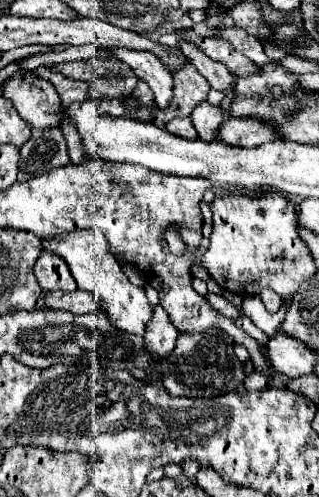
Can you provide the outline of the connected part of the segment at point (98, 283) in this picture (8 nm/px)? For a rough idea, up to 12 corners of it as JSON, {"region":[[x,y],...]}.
{"region":[[98,229],[42,239],[122,331],[152,315]]}

